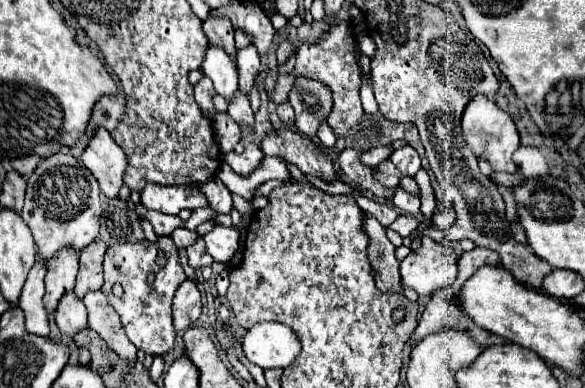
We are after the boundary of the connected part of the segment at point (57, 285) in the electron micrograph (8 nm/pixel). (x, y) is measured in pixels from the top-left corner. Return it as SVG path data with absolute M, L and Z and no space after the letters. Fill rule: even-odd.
M66 247L60 249L52 259L52 263L48 263L48 273L46 273L44 305L48 313L54 313L60 297L74 289L76 273L78 273L78 251Z

